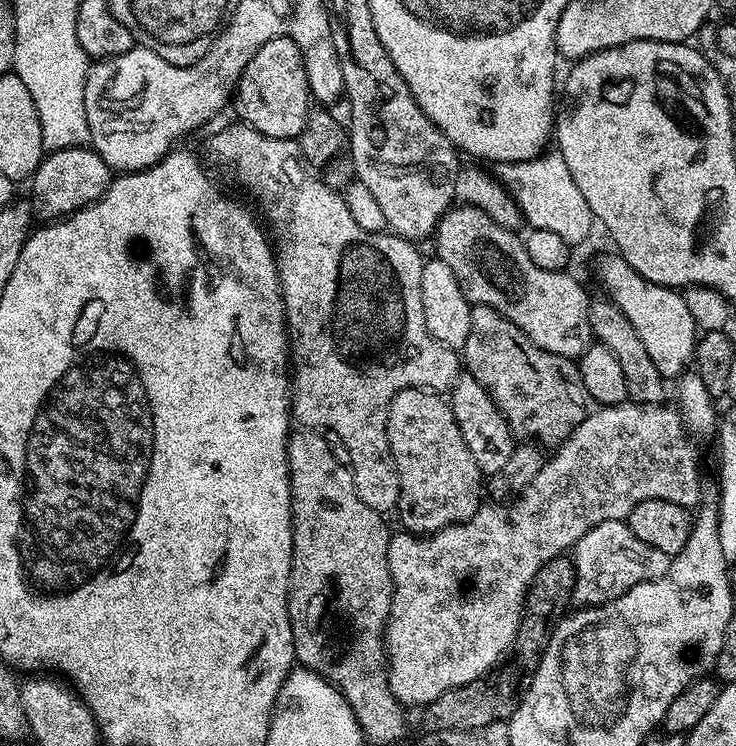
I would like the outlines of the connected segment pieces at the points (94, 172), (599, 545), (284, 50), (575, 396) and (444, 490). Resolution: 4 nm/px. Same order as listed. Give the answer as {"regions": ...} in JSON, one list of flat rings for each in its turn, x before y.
{"regions":[[[90,146,57,148,49,151,30,178,32,211,41,221,51,222,94,203,112,185,114,173]],[[623,520,598,522,570,549,570,559,574,566,576,581,572,591,573,601,580,606,599,606,626,594,634,586,647,580,657,580,670,570,672,557,646,546,634,530]],[[274,38,266,42,250,58,246,70,240,75,240,81,236,83,234,93,234,108,241,121,249,124,254,130,266,134,270,138,286,138,295,140,306,126,307,114,310,109,310,89,308,87,308,71,304,65,304,54,301,45,295,40,286,38]],[[472,305,470,335,462,349,462,364,467,375,482,382,505,422,512,427,513,437,521,441,559,446,594,410,590,390,582,382,579,363,534,346,514,322,490,306]],[[404,388,394,394,386,434,400,479,395,511,400,512,403,531,431,536,446,526,474,518,482,503,482,473,462,439,462,430,458,430,451,403,443,395,426,388]]]}

